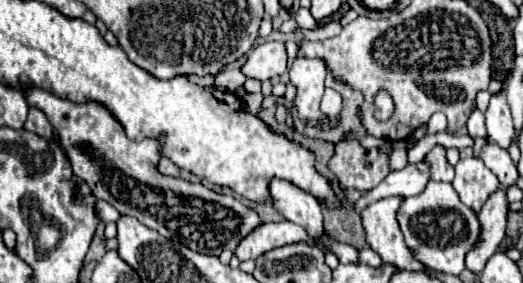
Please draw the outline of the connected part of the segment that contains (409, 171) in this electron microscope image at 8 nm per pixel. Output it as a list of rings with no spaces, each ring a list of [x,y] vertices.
[[[427,161],[407,165],[399,171],[391,171],[375,189],[371,189],[365,197],[361,197],[353,205],[353,209],[359,213],[369,203],[383,199],[383,197],[391,197],[391,195],[401,195],[401,197],[419,195],[423,191],[423,187],[427,187],[427,183],[429,183],[429,171],[431,171],[431,167]]]

